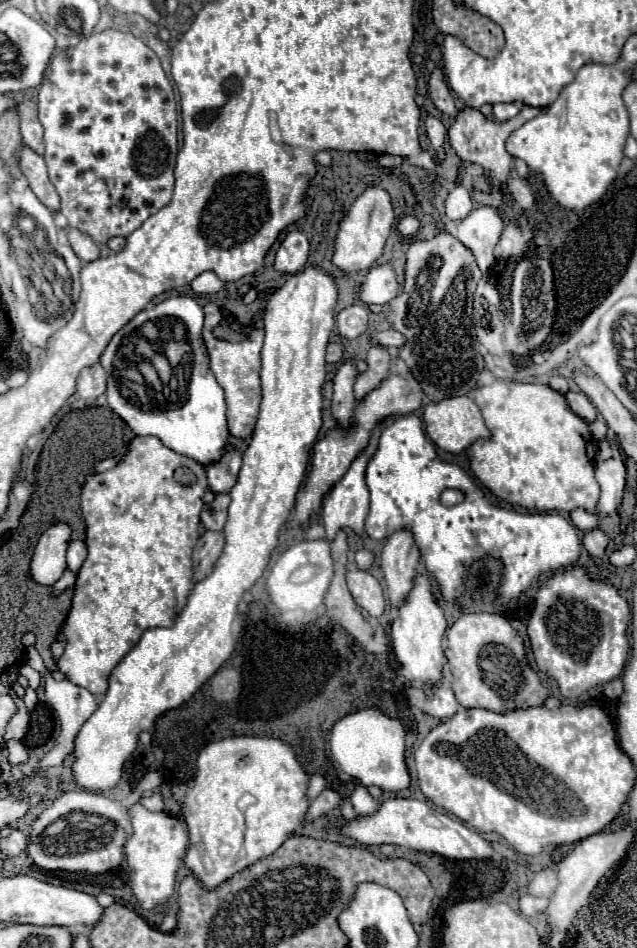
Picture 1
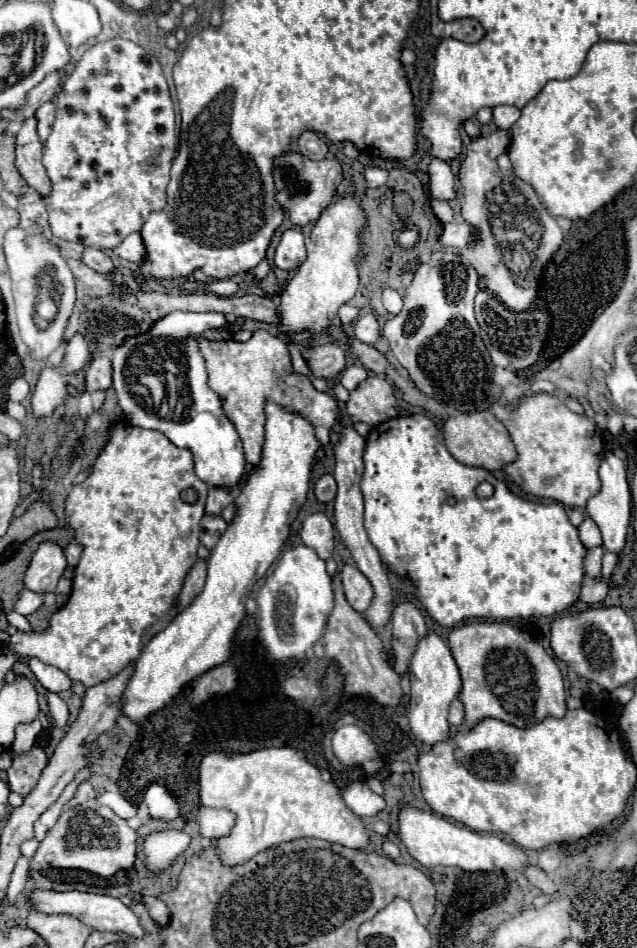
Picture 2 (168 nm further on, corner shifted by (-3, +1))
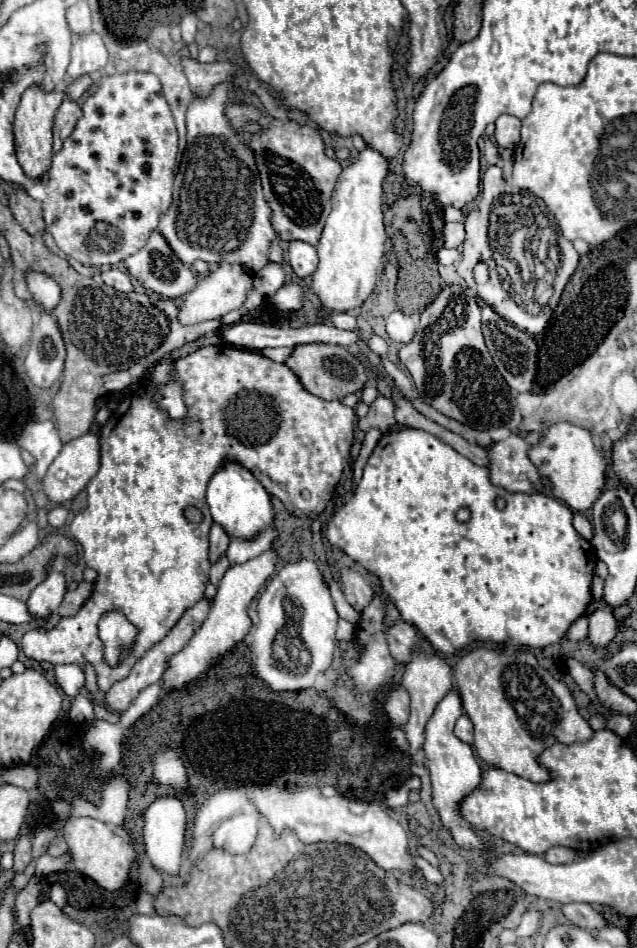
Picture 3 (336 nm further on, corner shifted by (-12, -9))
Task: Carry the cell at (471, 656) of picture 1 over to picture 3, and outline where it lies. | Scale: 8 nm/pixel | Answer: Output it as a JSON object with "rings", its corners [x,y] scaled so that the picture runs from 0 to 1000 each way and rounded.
{"rings":[[[763,681],[744,684],[716,698],[713,717],[716,717],[716,726],[722,728],[722,734],[725,734],[728,751],[735,753],[735,757],[744,764],[747,795],[769,808],[813,816],[835,825],[857,825],[863,819],[845,806],[848,793],[854,789],[867,787],[870,783],[898,785],[898,783],[917,783],[929,776],[929,768],[907,753],[895,724],[885,717],[873,715],[857,705],[851,705],[845,700],[841,692],[829,686],[816,686],[810,690],[791,690],[782,684],[763,684]]]}

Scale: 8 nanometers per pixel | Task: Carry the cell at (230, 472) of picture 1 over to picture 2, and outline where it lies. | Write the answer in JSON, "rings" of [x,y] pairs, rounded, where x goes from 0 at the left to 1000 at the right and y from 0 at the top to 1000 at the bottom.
{"rings":[[[356,515],[328,517],[328,525],[325,525],[325,532],[322,532],[322,542],[331,542],[331,544],[347,542],[347,538],[356,536],[359,532],[366,532],[366,527],[369,527],[369,521],[363,521],[363,517],[356,517]]]}

